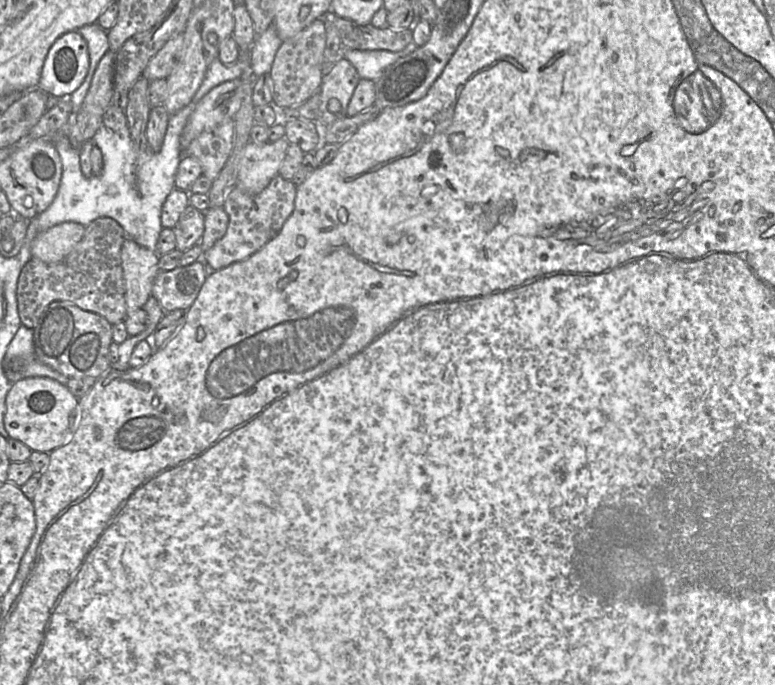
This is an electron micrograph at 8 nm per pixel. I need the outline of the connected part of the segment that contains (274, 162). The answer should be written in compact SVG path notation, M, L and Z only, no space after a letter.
M286 138L262 144L249 141L238 163L236 185L249 194L260 193L279 174L289 144Z

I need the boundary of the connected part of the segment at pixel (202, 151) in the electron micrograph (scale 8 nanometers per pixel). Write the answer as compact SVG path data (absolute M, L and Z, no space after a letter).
M228 120L212 130L202 132L184 152L199 161L202 175L212 183L217 179L232 152L234 132L234 120Z

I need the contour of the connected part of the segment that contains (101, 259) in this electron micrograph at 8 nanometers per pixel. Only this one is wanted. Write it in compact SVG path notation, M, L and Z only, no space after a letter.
M100 217L85 226L82 239L61 261L45 263L39 259L31 258L22 268L17 282L17 309L21 324L33 330L48 306L56 301L70 302L82 310L96 313L104 317L111 325L124 322L127 310L121 248L126 238L128 237L124 230L114 219Z

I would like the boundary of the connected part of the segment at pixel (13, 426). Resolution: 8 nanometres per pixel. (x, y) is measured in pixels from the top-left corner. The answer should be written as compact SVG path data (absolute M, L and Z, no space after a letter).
M27 377L14 382L6 396L4 426L9 438L18 440L31 451L50 453L71 438L69 416L78 406L69 389L45 377Z

